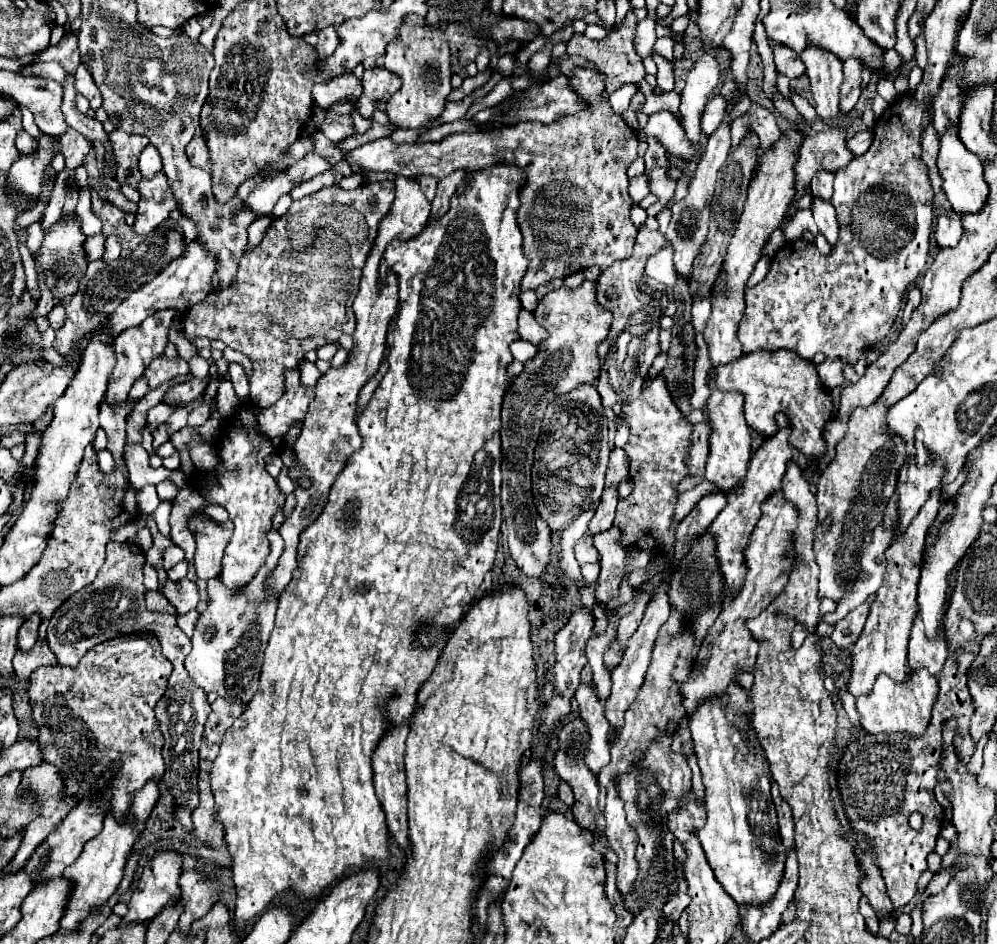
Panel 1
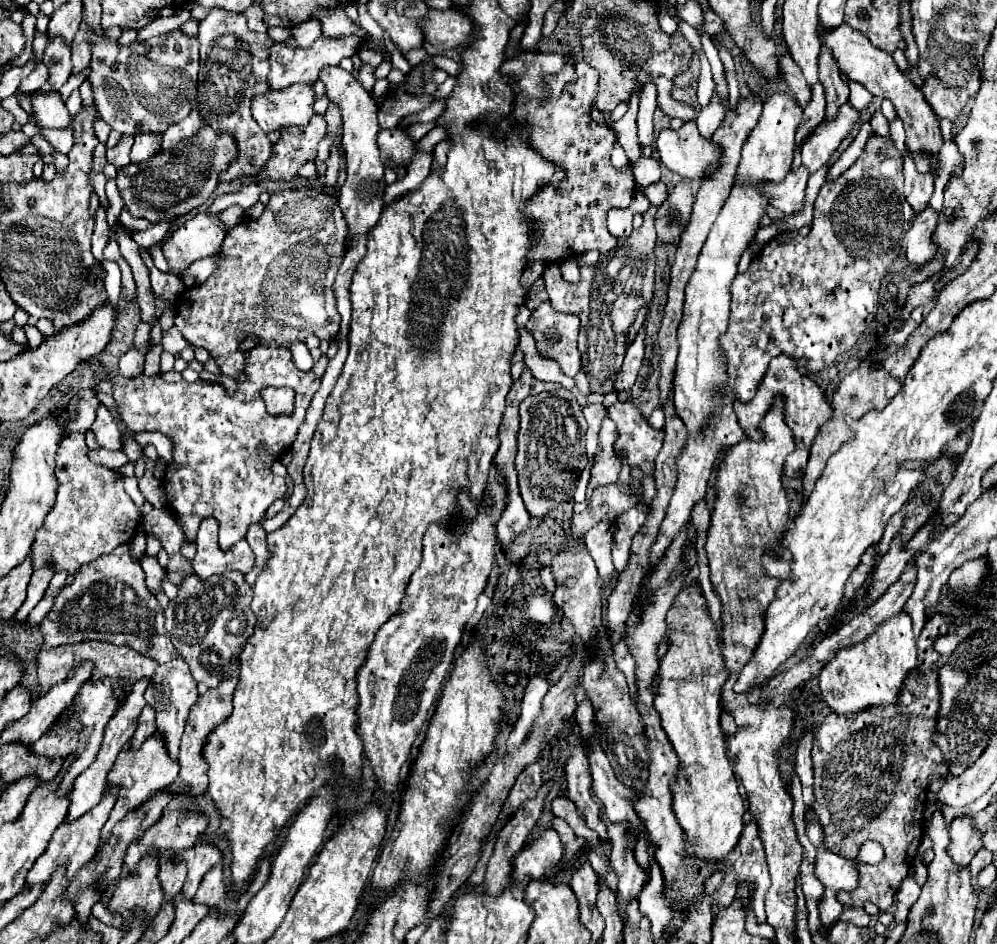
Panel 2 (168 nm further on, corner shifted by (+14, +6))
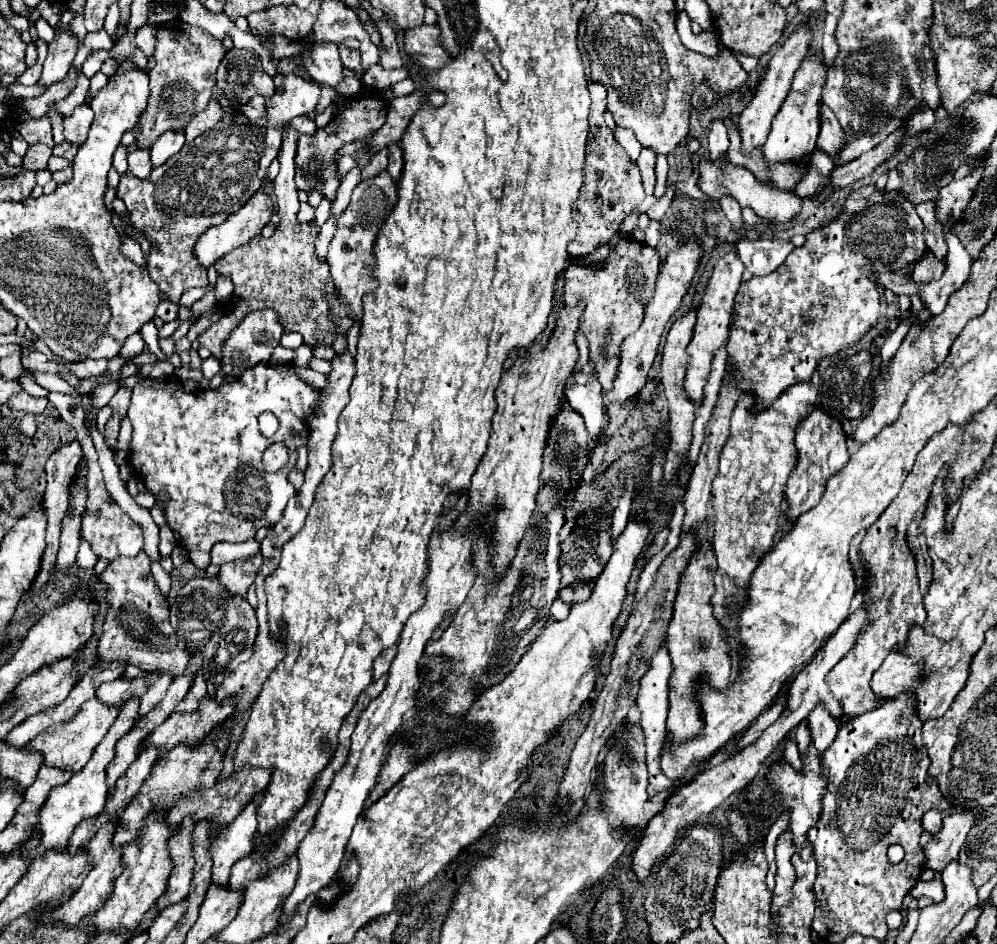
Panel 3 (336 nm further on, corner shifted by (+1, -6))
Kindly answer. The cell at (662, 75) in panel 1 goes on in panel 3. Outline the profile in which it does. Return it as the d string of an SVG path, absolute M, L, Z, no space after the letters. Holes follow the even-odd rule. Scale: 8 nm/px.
M633 238L621 240L615 250L609 254L603 268L593 270L589 266L569 264L565 268L565 288L563 288L563 304L567 308L577 306L577 302L585 302L585 312L579 320L579 330L589 340L589 358L593 362L593 370L605 392L611 390L613 380L619 370L619 354L621 342L627 334L633 334L641 322L651 294L655 294L655 282L659 276L661 258L657 248L647 246L645 242L637 242Z

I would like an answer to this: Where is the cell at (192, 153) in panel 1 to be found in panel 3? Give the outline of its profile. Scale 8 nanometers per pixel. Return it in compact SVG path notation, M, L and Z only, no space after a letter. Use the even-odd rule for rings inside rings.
M211 100L209 106L207 106L207 110L199 112L197 116L193 116L193 120L189 122L189 126L185 128L185 140L187 140L187 144L191 144L199 134L209 132L221 120L221 116L223 116L221 106L217 104L217 100Z

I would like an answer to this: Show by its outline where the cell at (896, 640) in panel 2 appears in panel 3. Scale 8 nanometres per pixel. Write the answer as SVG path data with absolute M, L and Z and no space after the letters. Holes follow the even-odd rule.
M949 426L947 430L933 436L933 440L929 440L929 444L921 450L921 456L917 456L913 472L905 478L901 492L883 510L873 528L867 530L867 536L861 542L861 562L867 562L871 572L869 588L865 594L869 604L873 604L873 624L861 634L861 640L857 640L853 650L843 656L843 660L825 678L831 694L839 700L845 716L859 716L883 704L883 700L873 692L869 684L875 668L881 666L889 652L903 650L907 646L907 634L911 626L925 624L925 608L919 592L915 554L907 544L907 526L915 520L917 512L931 498L937 470L945 468L945 464L949 462L949 450L953 450L957 444L961 444L961 430L957 426Z

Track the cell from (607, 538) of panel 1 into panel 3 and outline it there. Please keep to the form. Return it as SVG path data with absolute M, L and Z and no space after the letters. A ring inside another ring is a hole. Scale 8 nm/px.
M581 580L581 582L573 582L569 586L563 586L559 590L559 598L567 604L575 604L575 602L583 602L589 598L589 594L593 592L593 584L595 580Z

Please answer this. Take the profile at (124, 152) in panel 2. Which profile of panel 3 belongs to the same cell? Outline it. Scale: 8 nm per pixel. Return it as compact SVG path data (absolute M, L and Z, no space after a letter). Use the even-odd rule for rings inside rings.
M133 150L129 152L129 172L141 180L145 180L151 174L153 166L149 162L149 152L147 150Z

